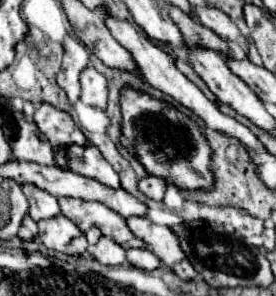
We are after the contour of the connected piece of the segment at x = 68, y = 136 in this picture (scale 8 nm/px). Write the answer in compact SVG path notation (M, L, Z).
M41 104L33 118L31 118L37 128L47 136L51 142L55 154L57 154L57 166L67 166L65 162L65 148L69 144L87 144L83 132L75 126L71 116L67 112L61 112L49 104Z

